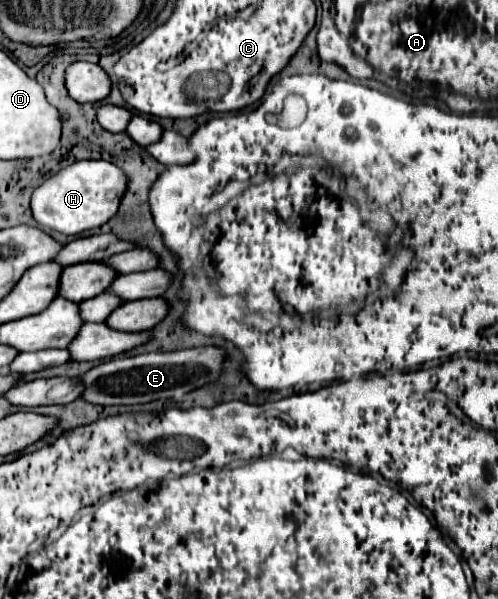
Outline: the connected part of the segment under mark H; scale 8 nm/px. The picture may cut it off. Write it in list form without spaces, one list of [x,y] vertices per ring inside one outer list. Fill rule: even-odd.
[[[76,161],[44,181],[32,195],[32,215],[48,229],[78,235],[90,229],[98,229],[108,223],[120,205],[120,195],[124,195],[128,185],[126,173],[108,161]],[[108,191],[116,191],[116,199],[106,199]]]

